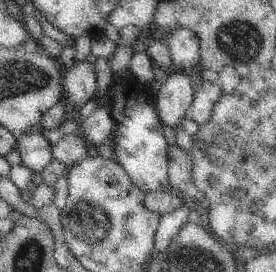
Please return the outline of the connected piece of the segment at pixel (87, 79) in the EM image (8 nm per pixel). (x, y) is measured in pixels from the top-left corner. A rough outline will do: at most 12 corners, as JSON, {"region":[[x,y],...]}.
{"region":[[76,62],[63,84],[64,101],[78,111],[96,94],[94,65]]}

